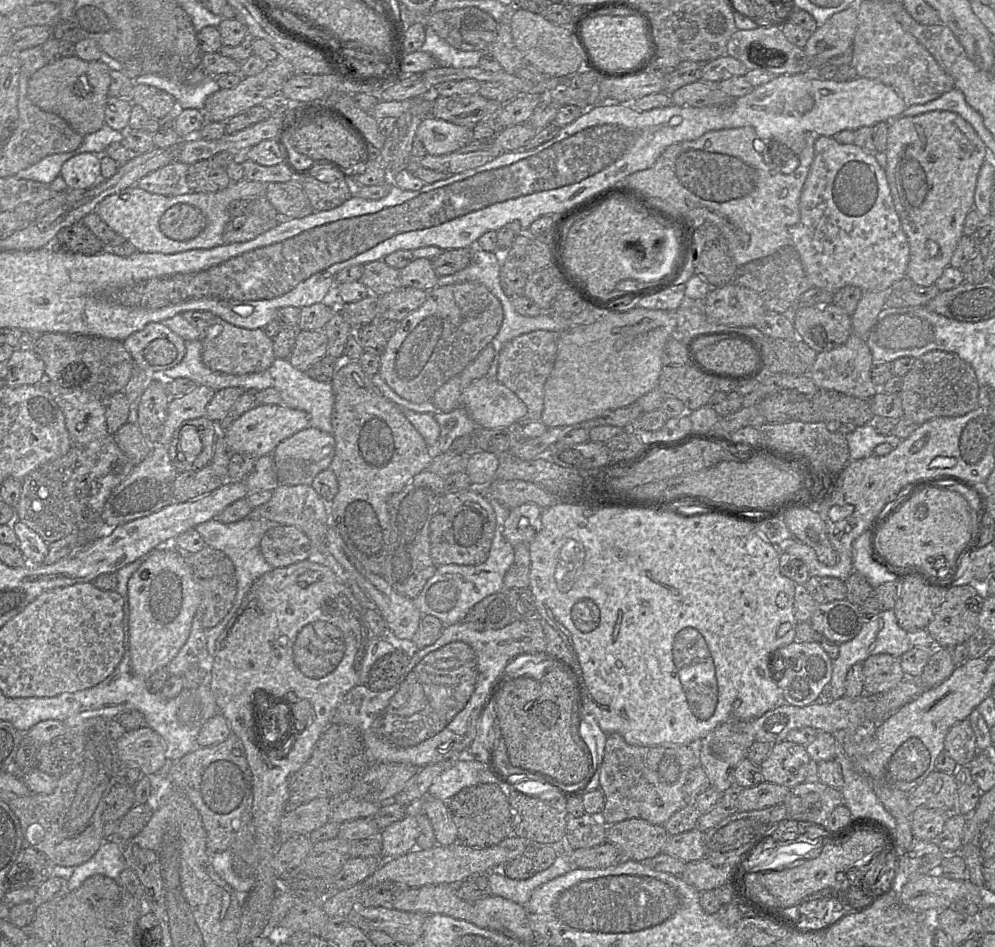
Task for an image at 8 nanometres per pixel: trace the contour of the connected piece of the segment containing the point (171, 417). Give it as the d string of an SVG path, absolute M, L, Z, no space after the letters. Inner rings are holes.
M198 385L182 396L171 397L158 444L168 446L183 422L204 416L206 406L215 392L212 388Z

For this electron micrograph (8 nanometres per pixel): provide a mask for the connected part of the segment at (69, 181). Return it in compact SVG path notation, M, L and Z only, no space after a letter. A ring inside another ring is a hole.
M76 155L63 164L60 175L69 189L88 190L101 179L100 155Z

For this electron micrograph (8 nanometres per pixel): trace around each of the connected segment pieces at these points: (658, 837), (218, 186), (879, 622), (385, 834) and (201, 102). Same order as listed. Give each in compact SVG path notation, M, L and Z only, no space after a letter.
M631 818L606 826L606 841L616 846L622 859L645 861L662 852L669 838L663 825Z
M212 159L198 161L189 166L186 181L191 192L211 193L227 188L231 183L225 167Z
M893 609L880 611L870 619L865 619L859 633L853 639L839 644L839 654L832 660L832 677L825 686L822 700L835 700L845 696L846 674L855 663L862 663L869 656L879 653L900 658L911 647L908 632L899 626Z
M405 816L390 826L382 829L379 834L382 842L382 859L402 856L416 849L418 823L415 816Z
M146 74L135 79L135 84L154 86L173 95L178 109L197 109L203 111L207 98L220 89L217 77L209 76L200 84L191 86L166 77Z

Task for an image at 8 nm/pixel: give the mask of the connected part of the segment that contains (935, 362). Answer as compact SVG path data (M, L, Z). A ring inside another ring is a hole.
M932 350L916 358L913 367L902 377L898 395L904 417L918 425L937 417L963 416L978 405L979 384L972 366L956 353Z

